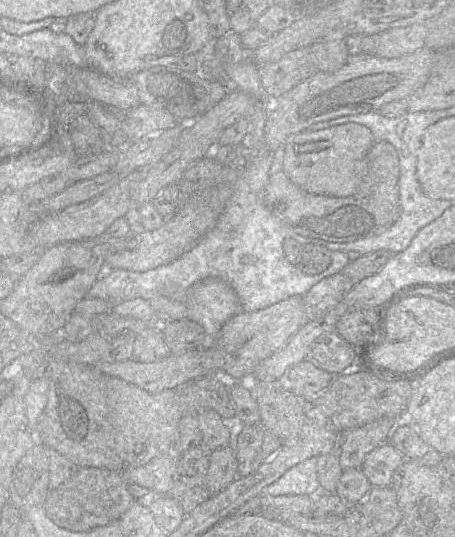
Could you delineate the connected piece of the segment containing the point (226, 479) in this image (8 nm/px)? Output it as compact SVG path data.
M232 445L210 453L204 487L210 497L225 490L238 477L238 462Z

